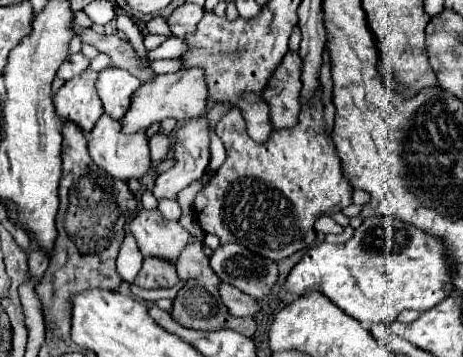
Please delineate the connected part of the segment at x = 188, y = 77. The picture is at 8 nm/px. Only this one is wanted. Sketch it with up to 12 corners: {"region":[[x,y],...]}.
{"region":[[199,67],[157,75],[133,95],[123,131],[205,115]]}

